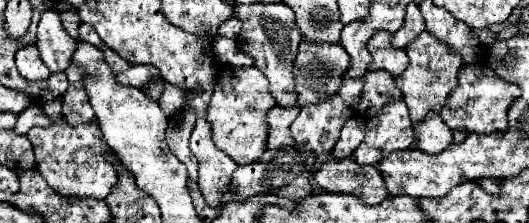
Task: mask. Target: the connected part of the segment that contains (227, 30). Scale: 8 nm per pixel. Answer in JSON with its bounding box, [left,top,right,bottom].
[218,16,242,38]

